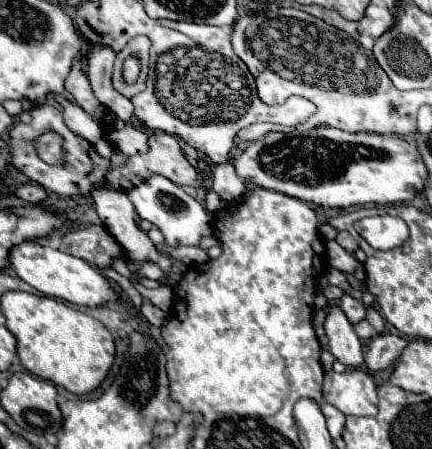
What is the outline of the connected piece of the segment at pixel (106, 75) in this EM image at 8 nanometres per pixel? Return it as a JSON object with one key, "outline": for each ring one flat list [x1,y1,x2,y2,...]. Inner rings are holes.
{"outline":[[90,43,88,45,88,77,94,89,96,99,112,109,116,117,120,117,124,123,128,123,134,117,134,105,130,99,122,97,112,89,112,65,114,65,116,53,110,45,104,43]]}

